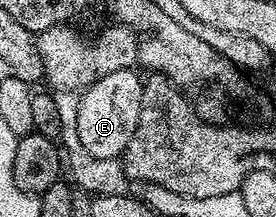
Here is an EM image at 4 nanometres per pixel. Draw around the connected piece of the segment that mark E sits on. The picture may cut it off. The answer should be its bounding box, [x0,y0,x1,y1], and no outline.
[77,68,143,160]

